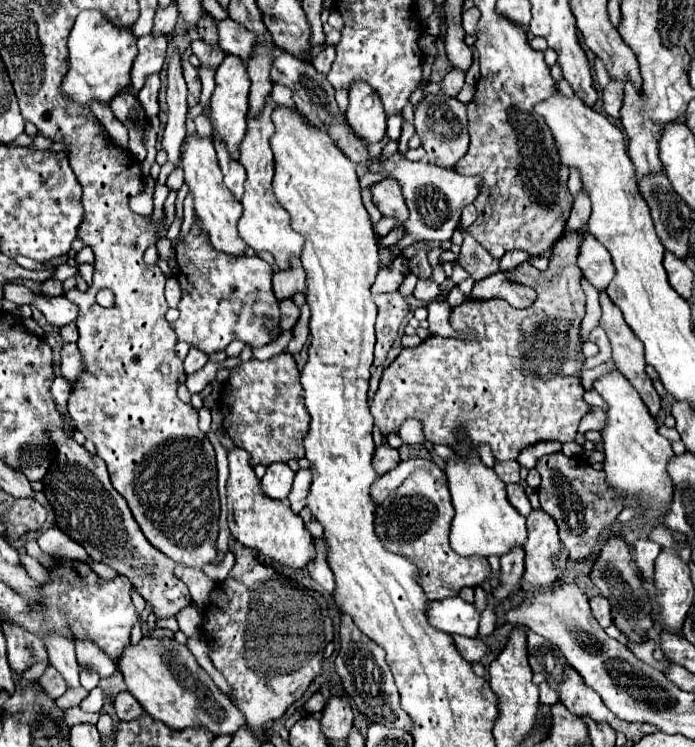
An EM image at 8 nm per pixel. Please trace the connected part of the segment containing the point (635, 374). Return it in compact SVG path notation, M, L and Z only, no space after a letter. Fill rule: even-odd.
M601 292L601 310L603 310L603 316L601 316L601 328L607 332L607 336L609 336L609 342L611 342L611 348L613 348L613 360L615 360L615 364L617 364L617 368L621 370L621 374L633 384L633 388L641 394L641 400L645 402L645 406L649 408L649 412L651 412L651 416L653 418L657 418L657 414L659 414L659 410L661 410L661 398L659 398L659 394L657 394L657 390L653 388L653 382L651 382L651 378L647 376L647 372L645 372L645 358L643 358L643 344L637 340L637 336L633 334L633 330L627 326L627 322L625 322L625 318L623 318L623 314L621 314L621 310L607 298L607 294L605 292Z

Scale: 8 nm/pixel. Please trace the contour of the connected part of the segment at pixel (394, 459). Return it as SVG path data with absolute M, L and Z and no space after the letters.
M383 444L375 450L375 456L373 456L373 468L379 476L383 476L385 472L389 472L391 468L395 468L399 464L399 454L397 450L393 450L391 446Z

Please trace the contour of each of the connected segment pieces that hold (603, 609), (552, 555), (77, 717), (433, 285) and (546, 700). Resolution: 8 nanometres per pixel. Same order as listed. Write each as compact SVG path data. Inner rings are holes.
M597 596L591 600L591 610L593 610L593 616L597 618L597 622L607 628L613 624L613 614L611 614L611 604L607 602L607 598L603 596Z
M535 510L531 512L531 516L527 516L527 530L529 530L529 536L527 536L527 542L523 544L523 550L525 550L523 586L525 588L549 588L561 582L565 568L567 568L567 550L559 546L555 520L547 512Z
M73 707L65 710L65 723L71 727L81 723L91 723L96 725L100 717L100 713L88 713L80 709L80 707Z
M419 279L413 292L413 295L416 298L432 298L432 301L437 297L438 294L439 285L431 279Z
M533 674L533 682L539 686L539 700L541 700L541 704L549 704L549 706L553 706L553 704L557 704L559 702L559 696L555 694L555 690L547 684L547 680L545 680L545 676L543 674Z

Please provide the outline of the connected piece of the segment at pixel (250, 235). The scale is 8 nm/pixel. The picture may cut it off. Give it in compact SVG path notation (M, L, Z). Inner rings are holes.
M267 98L267 106L263 114L247 124L247 134L241 144L241 158L239 162L247 170L247 180L245 180L245 194L243 194L243 216L239 220L239 236L245 240L247 246L253 250L267 250L275 256L279 270L289 270L291 268L291 258L301 256L305 238L291 228L291 218L287 210L275 200L271 180L273 180L273 152L269 148L269 138L273 134L273 122L271 122L271 112L275 108L273 98Z

